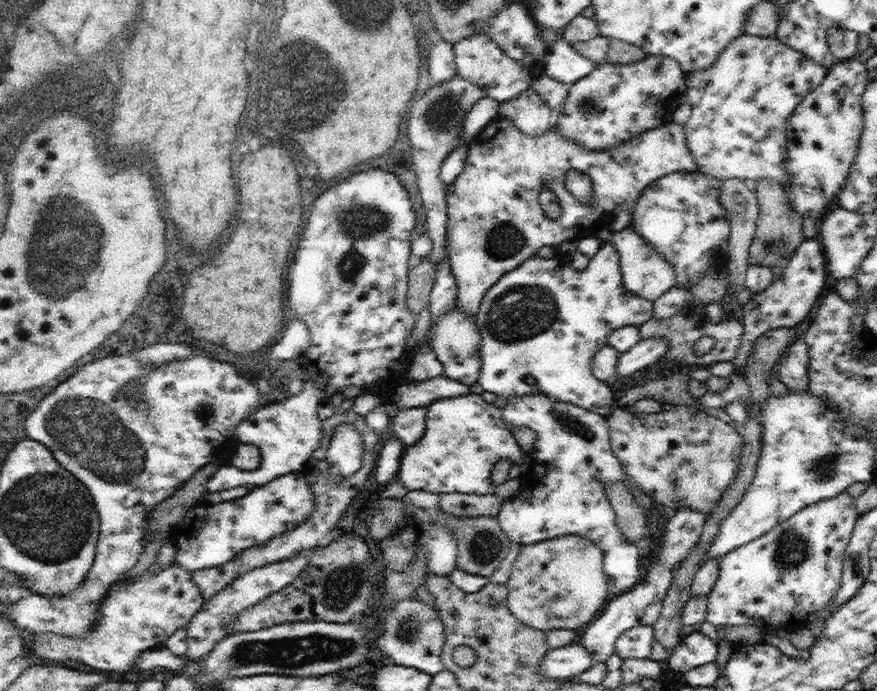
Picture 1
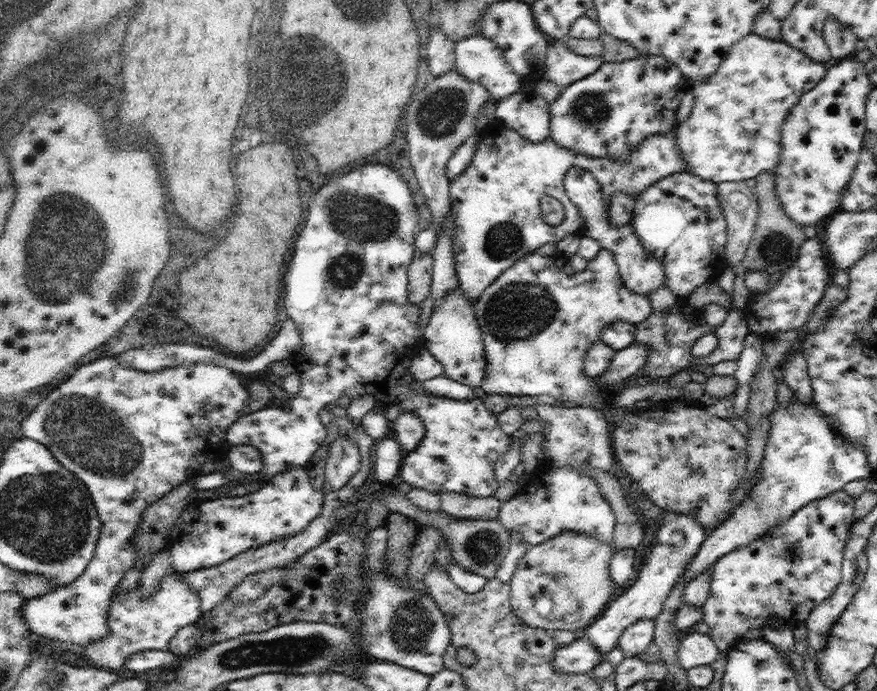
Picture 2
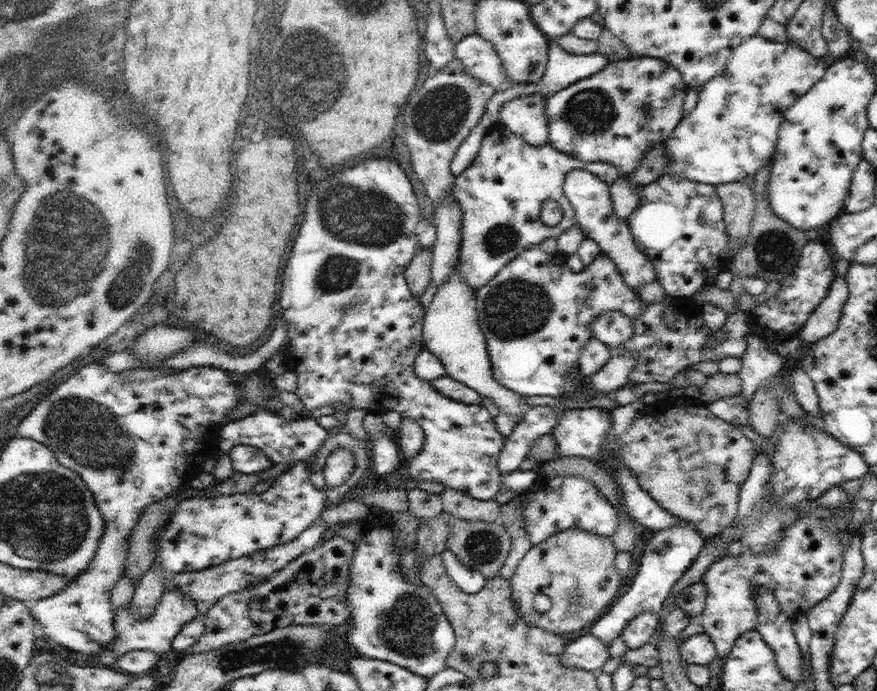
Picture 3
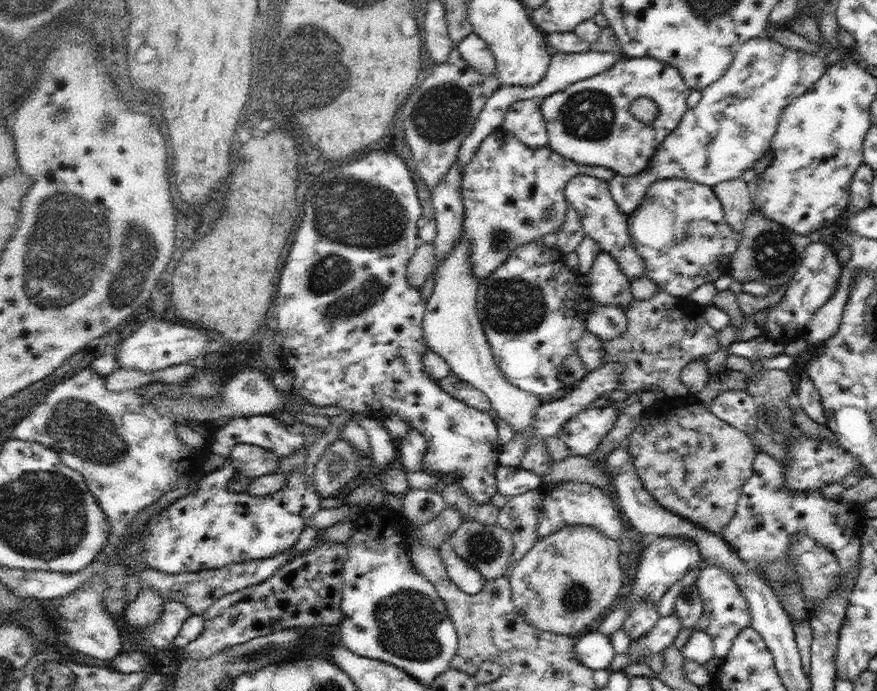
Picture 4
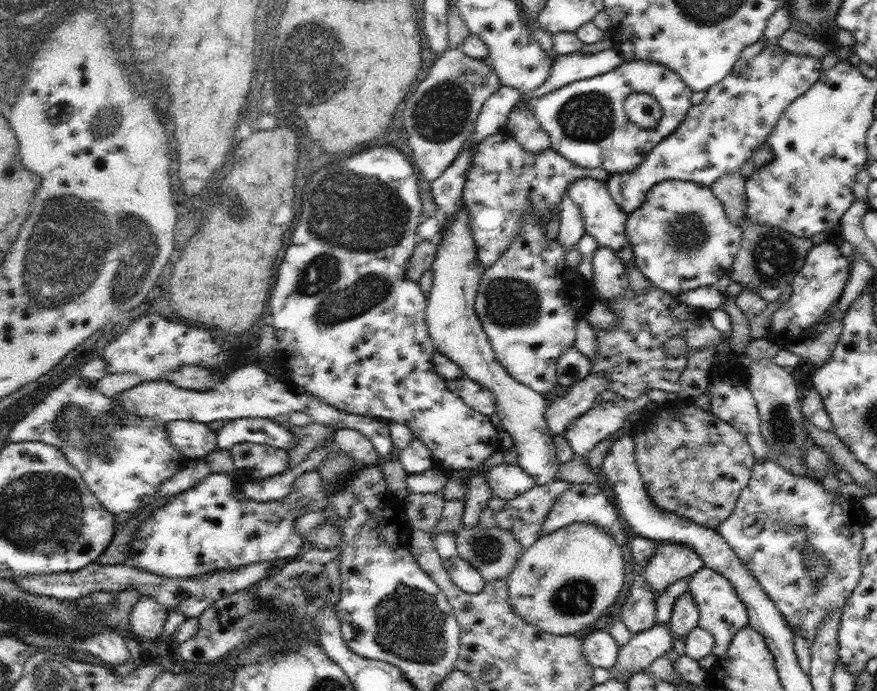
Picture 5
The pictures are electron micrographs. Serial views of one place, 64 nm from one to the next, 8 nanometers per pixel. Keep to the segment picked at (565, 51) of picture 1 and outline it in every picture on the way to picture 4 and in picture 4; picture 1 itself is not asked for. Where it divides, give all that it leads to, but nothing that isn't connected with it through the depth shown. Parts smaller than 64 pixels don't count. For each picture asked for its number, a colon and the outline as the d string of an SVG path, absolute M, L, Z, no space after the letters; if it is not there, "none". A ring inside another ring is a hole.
2: M563 38L561 40L549 40L543 78L547 82L551 82L559 92L563 92L569 84L597 72L601 64L603 64L601 56L589 58L589 56L579 56L579 54L571 52L565 46Z
3: M549 40L549 62L547 62L547 66L545 66L545 74L541 76L541 80L535 82L535 84L513 84L513 86L509 86L505 92L497 92L497 94L493 94L493 96L487 100L487 106L485 106L485 112L483 112L481 120L479 120L477 126L467 134L467 138L461 142L461 146L457 148L457 152L455 152L453 160L451 160L451 166L449 166L449 168L451 168L451 174L453 174L453 176L461 174L461 172L467 170L469 164L475 160L475 156L477 156L477 152L479 152L479 148L481 148L481 142L483 142L487 130L493 130L493 128L497 126L497 114L499 114L499 110L501 110L503 104L507 104L507 102L513 100L513 98L523 98L523 96L531 96L531 94L539 94L541 98L553 96L555 92L567 88L569 84L577 82L577 80L583 80L583 78L589 78L591 74L601 72L601 70L605 68L605 64L609 64L609 58L605 58L605 56L601 56L601 54L597 54L597 52L595 52L595 54L583 54L583 56L581 56L581 54L569 54L569 52L565 52L563 48L559 48L559 44L557 44L555 40Z
4: M551 50L551 62L549 62L547 72L545 72L545 76L543 76L543 80L541 80L539 84L529 86L529 88L521 88L521 86L499 86L499 90L495 90L495 92L487 98L487 102L483 104L483 108L481 108L481 112L479 112L475 124L473 124L473 130L465 136L465 140L463 140L461 146L459 146L459 152L457 152L459 156L457 156L457 162L455 162L455 164L459 164L459 166L463 168L463 166L473 158L473 154L475 154L477 148L479 148L479 144L503 124L505 112L507 112L509 106L513 106L515 102L521 102L521 100L533 100L535 104L537 104L537 102L543 102L545 96L549 96L549 94L553 94L553 92L559 92L559 90L565 90L565 88L571 86L573 82L587 80L587 78L591 78L591 76L595 76L595 74L607 72L607 68L609 68L611 64L615 64L617 60L619 60L619 56L615 56L613 52L599 54L599 52L587 50L587 52L581 52L581 54L563 54L563 52Z

